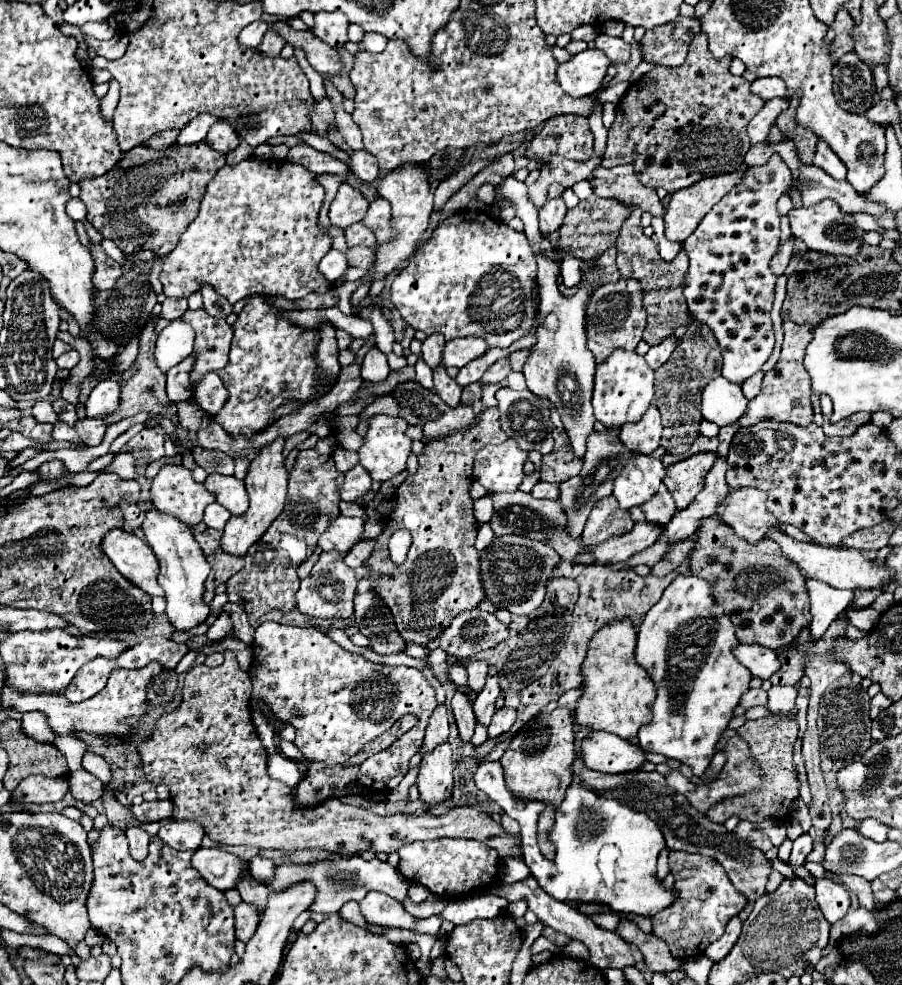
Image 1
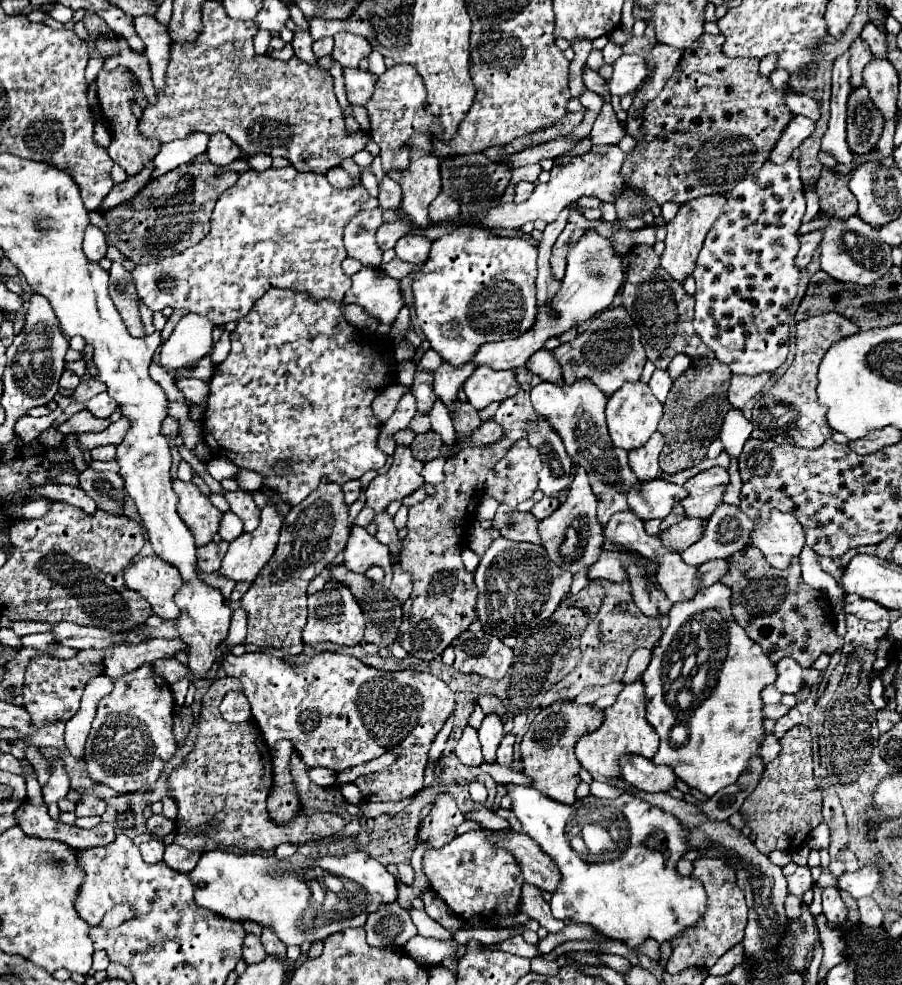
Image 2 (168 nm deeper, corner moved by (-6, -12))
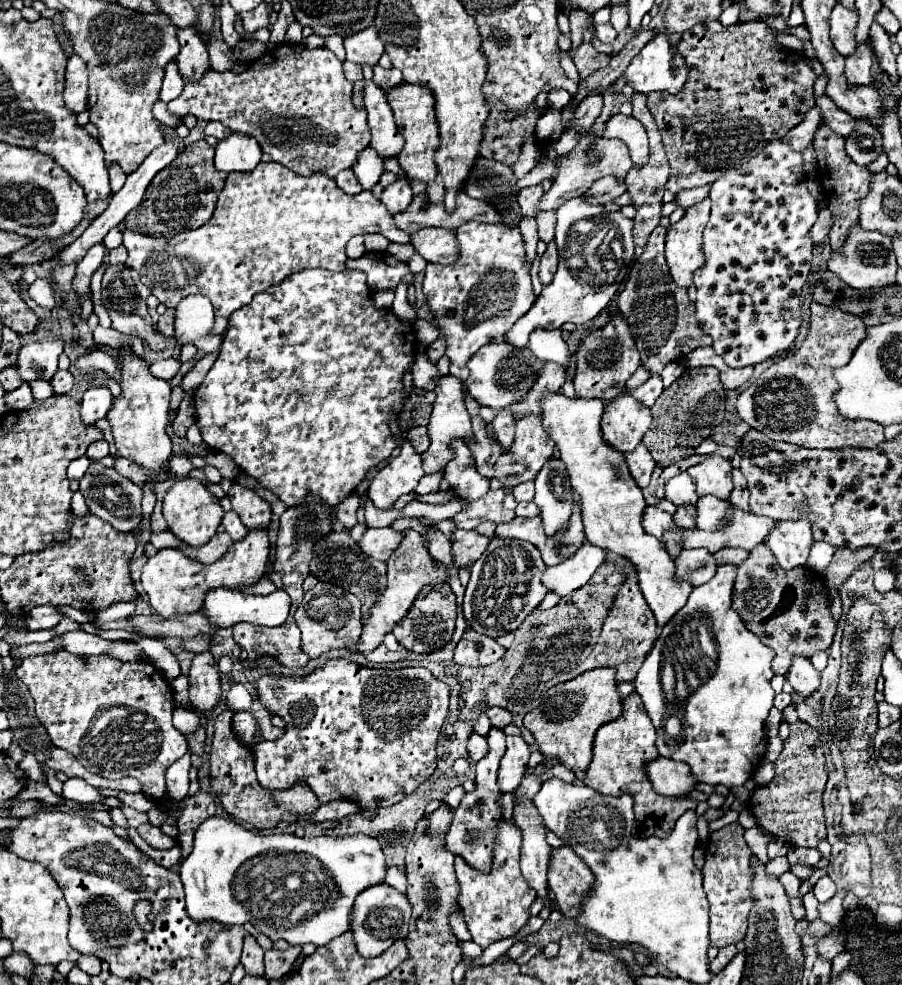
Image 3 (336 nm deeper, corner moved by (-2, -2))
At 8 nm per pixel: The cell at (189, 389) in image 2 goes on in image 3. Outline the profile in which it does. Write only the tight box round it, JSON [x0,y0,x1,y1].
[149,358,181,380]

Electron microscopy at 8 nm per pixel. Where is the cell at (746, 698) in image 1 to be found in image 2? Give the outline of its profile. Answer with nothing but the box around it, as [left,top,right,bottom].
[763,704,789,720]

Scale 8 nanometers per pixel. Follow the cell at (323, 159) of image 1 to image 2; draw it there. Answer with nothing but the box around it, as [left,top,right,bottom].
[325,166,351,188]

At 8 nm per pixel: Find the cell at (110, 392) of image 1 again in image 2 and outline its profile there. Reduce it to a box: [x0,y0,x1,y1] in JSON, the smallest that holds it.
[87,392,117,418]

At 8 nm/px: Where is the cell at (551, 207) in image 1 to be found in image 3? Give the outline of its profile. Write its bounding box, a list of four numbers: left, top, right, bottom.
[539,242,557,284]

